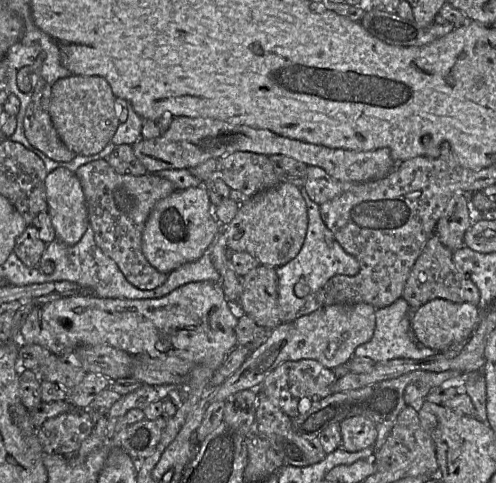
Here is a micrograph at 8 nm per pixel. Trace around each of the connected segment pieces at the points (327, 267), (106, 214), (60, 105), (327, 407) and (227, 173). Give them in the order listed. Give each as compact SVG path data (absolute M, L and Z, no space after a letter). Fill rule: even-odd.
M300 188L301 195L307 206L308 226L303 245L297 256L283 266L276 268L278 277L278 303L282 310L282 323L291 322L297 318L311 314L320 305L317 301L317 292L336 275L354 276L359 272L359 262L348 254L338 243L333 233L327 228L321 218L319 205L314 202L304 188ZM304 278L309 293L298 298L294 293L295 284Z
M106 159L82 165L76 171L88 207L89 224L96 246L116 262L128 282L141 290L161 286L168 275L152 267L142 252L142 232L146 220L160 200L176 189L172 182L154 173L141 176L117 173Z
M71 75L52 86L49 113L58 136L65 146L77 155L91 156L112 142L119 120L116 97L107 80L100 76Z
M430 371L410 372L394 379L376 382L355 390L335 393L314 401L305 414L292 418L292 428L300 437L313 439L319 437L322 431L330 424L340 423L354 416L363 416L375 424L377 439L372 449L373 452L379 451L391 433L398 415L407 406L404 399L406 387L416 382L426 372Z
M237 151L188 170L202 183L222 180L230 189L241 191L246 199L280 183L269 157L252 152Z

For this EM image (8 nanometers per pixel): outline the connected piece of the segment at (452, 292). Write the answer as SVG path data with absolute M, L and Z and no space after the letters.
M436 235L427 241L411 269L401 296L412 310L417 310L434 299L444 299L454 303L470 303L478 306L480 292L477 286L456 268L453 262L453 253L440 242Z

